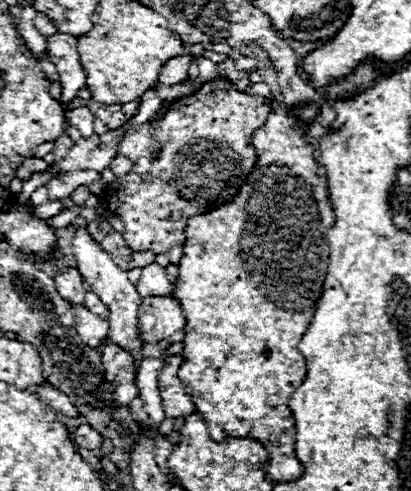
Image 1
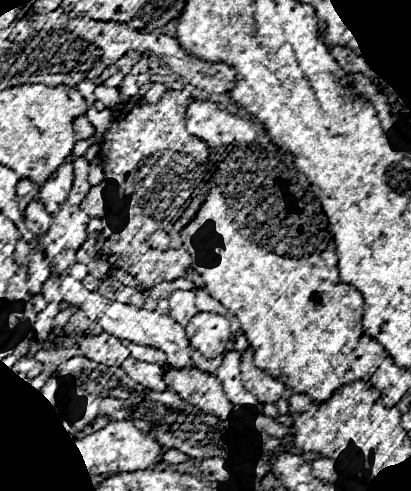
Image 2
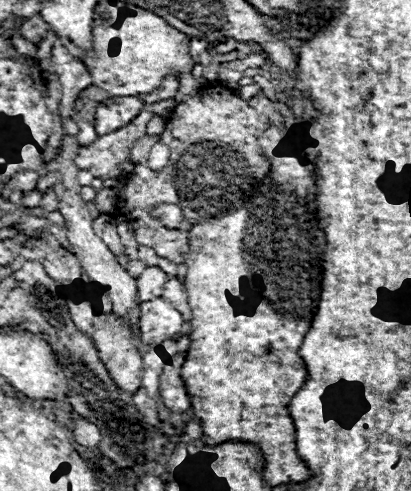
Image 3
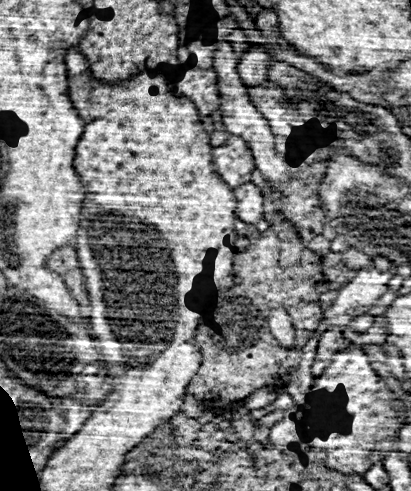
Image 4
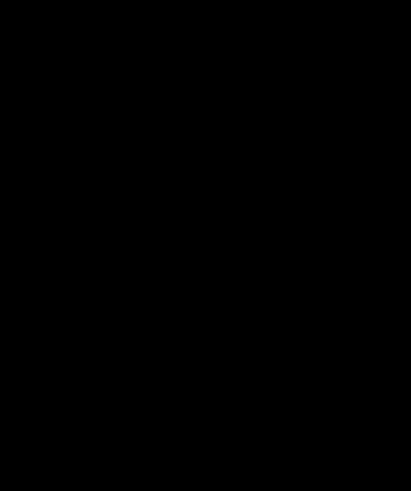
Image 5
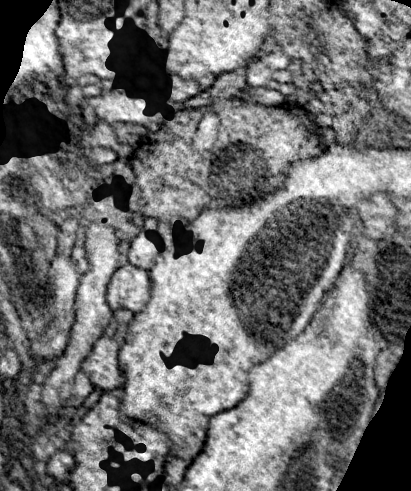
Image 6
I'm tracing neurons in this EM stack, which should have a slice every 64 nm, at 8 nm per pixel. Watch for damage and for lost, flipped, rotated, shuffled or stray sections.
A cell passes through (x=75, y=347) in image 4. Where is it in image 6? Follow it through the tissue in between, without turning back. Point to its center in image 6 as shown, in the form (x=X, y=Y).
(x=402, y=292)

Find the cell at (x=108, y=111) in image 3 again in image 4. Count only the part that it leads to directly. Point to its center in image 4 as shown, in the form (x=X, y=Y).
(x=330, y=341)

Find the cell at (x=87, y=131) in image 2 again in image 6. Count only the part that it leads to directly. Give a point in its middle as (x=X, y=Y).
(x=259, y=71)

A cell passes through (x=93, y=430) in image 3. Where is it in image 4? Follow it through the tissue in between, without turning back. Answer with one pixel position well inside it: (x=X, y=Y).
(x=266, y=22)

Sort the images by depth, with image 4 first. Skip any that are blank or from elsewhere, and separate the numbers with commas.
4, 6, 1, 2, 3

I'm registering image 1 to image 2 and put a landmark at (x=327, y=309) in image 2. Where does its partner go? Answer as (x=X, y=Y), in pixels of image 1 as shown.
(x=270, y=367)

